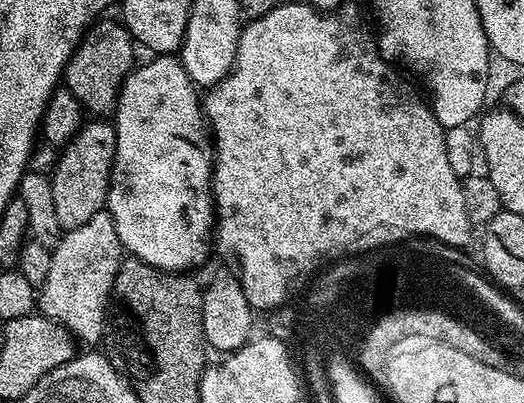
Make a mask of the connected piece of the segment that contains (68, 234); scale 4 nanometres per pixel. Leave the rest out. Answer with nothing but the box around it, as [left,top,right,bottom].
[38,209,122,344]

